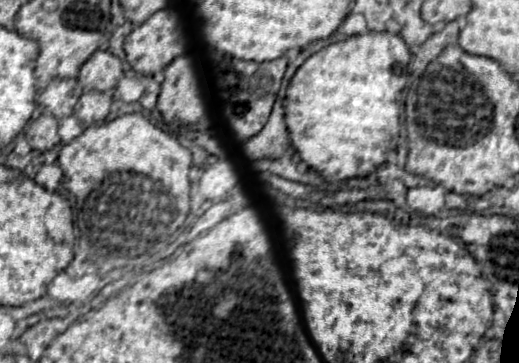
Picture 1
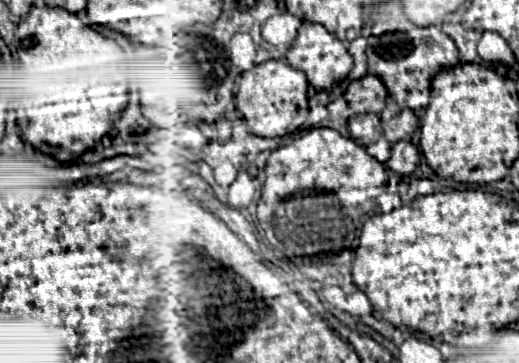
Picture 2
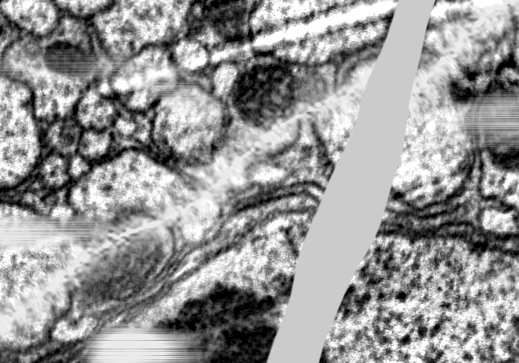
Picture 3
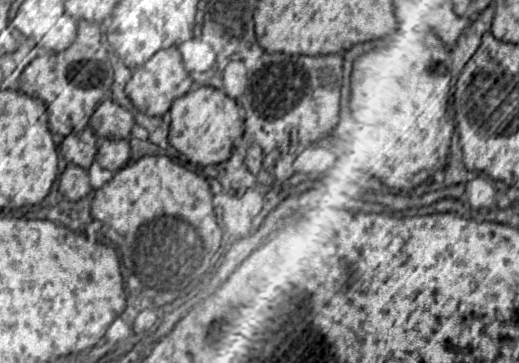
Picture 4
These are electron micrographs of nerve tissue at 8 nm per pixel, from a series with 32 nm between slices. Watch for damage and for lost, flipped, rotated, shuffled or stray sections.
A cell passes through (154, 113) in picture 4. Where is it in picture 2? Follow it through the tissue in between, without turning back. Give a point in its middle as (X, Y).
(323, 58)

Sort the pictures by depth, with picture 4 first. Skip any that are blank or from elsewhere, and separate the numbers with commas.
4, 2, 3, 1

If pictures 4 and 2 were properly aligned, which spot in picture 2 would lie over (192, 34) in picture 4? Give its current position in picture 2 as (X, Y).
(287, 7)

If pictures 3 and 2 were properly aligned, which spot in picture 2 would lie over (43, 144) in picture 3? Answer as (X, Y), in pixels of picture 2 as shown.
(417, 131)

